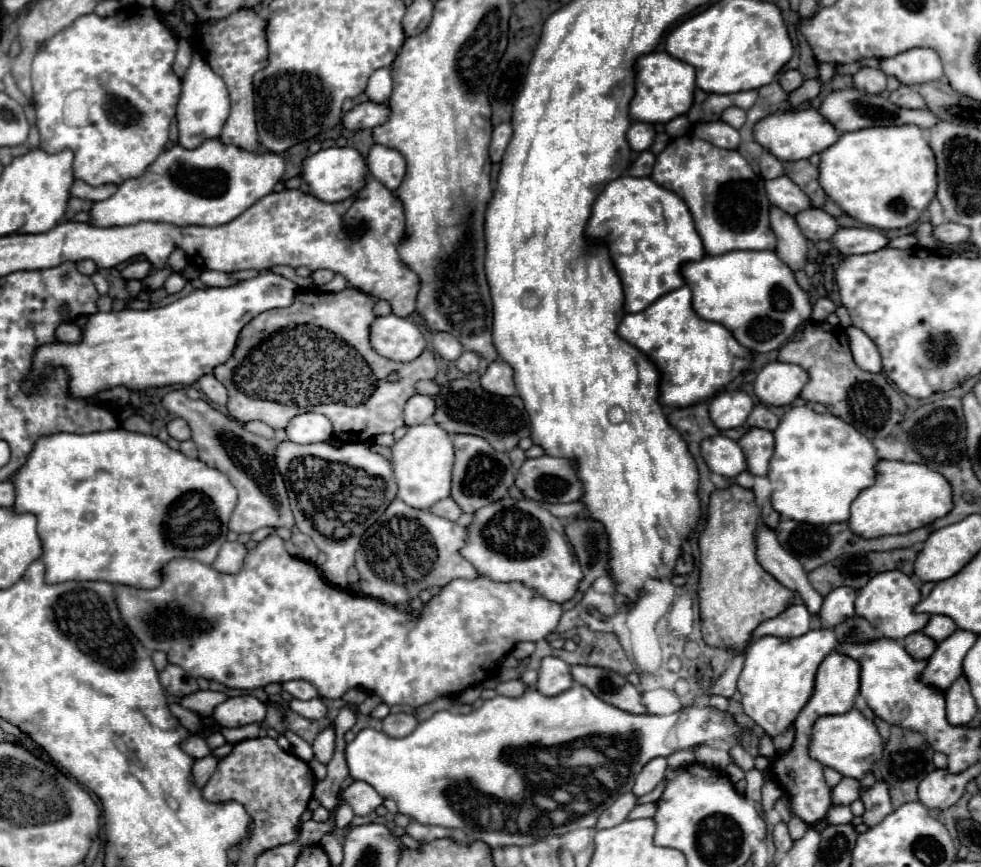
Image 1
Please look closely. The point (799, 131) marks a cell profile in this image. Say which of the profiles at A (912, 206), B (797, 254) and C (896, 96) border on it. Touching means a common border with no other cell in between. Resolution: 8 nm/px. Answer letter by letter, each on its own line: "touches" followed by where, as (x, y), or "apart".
A: touches (831, 145)
B: apart
C: apart

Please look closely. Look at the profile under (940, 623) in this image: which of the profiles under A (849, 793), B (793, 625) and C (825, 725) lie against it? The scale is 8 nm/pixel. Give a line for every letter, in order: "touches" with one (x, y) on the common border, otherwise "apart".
A: apart
B: apart
C: apart

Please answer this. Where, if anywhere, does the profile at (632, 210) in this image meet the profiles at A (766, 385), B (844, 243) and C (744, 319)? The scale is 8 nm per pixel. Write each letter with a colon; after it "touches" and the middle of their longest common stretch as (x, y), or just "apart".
A: apart
B: apart
C: touches (689, 262)

